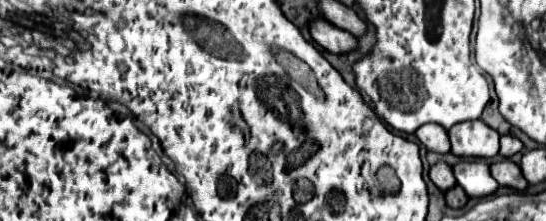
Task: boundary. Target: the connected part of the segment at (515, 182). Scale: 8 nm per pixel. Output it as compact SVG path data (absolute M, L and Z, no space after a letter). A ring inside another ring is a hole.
M503 159L499 163L493 163L491 165L491 175L497 179L499 185L503 187L513 187L513 189L519 189L523 191L529 183L527 179L523 177L519 165L515 165L511 159Z

